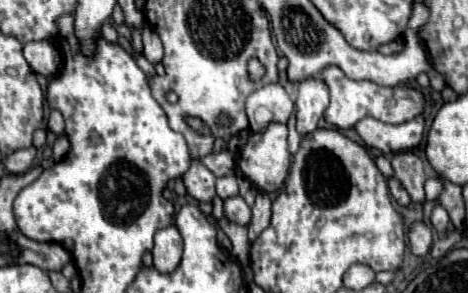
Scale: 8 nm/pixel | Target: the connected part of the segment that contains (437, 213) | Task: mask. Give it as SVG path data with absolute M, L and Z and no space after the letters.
M437 204L437 206L433 208L433 212L431 212L431 224L433 224L433 228L439 230L439 232L449 230L451 218L449 218L449 212L447 212L441 204Z

